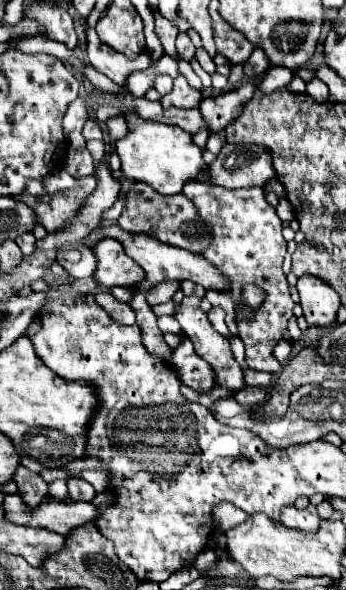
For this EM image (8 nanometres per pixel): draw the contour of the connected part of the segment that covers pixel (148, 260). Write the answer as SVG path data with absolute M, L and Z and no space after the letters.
M102 224L100 230L98 230L92 238L84 240L84 244L86 244L86 246L92 246L96 240L100 240L100 238L104 238L104 236L122 240L124 250L128 252L128 256L132 256L132 260L136 260L136 262L144 268L146 278L148 278L152 284L160 284L160 282L166 282L166 280L172 280L172 282L174 282L174 280L178 280L178 282L180 282L180 280L192 280L192 282L204 286L206 290L224 292L224 290L230 288L230 286L228 286L228 280L226 280L210 262L206 262L200 254L192 254L192 252L182 250L182 248L176 248L176 246L172 246L172 244L164 244L164 242L152 238L152 236L144 236L144 234L132 236L132 232L124 232L118 224Z

